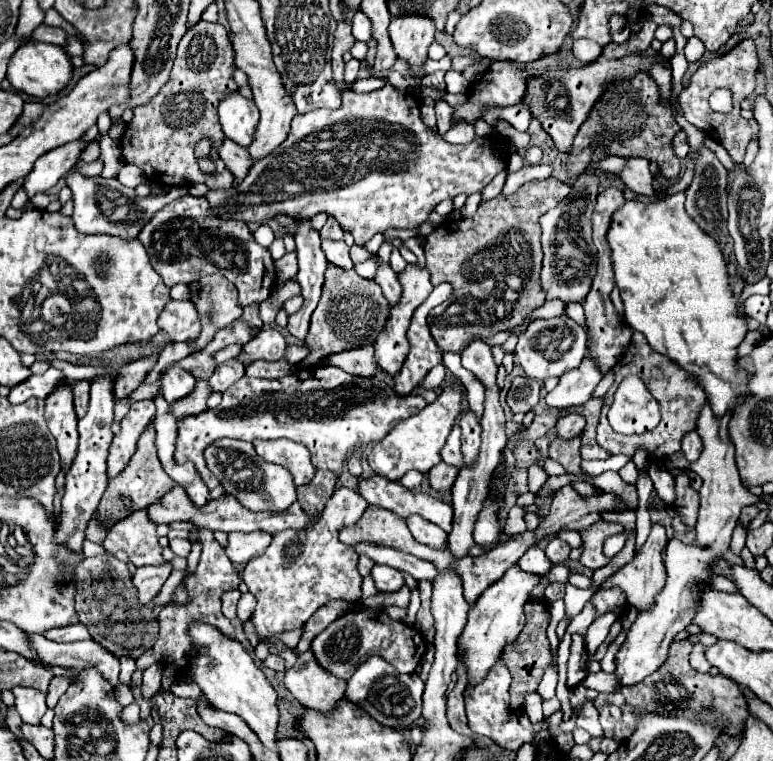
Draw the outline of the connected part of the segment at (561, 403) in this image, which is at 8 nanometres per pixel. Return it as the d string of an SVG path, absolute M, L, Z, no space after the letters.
M587 356L579 368L569 370L559 378L557 388L545 396L545 404L549 408L571 408L577 404L585 404L591 398L591 392L595 390L599 380L599 368Z

